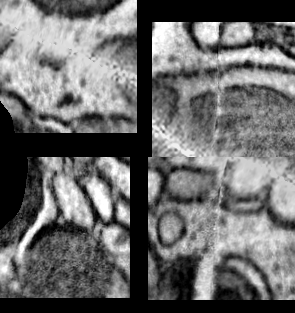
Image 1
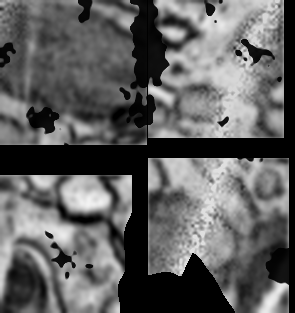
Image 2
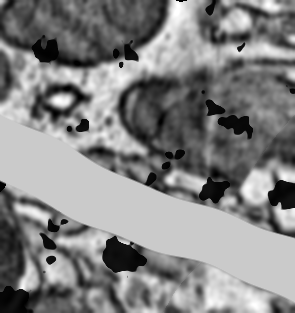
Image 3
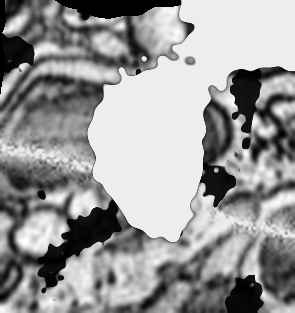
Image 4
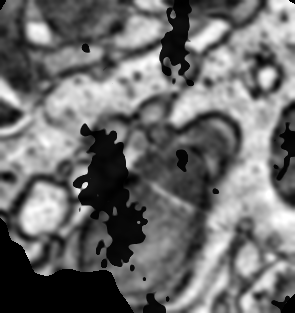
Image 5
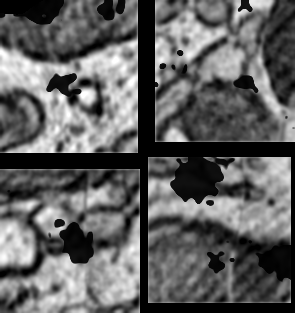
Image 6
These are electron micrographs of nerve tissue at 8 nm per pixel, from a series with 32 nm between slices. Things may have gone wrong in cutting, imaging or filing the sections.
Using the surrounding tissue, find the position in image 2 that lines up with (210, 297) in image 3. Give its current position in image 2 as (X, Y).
(19, 227)

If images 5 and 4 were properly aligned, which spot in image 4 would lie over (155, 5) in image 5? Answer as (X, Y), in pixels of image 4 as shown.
(252, 256)

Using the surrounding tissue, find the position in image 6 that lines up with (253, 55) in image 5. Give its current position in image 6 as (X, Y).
(99, 118)

